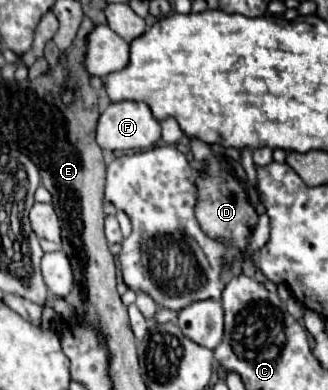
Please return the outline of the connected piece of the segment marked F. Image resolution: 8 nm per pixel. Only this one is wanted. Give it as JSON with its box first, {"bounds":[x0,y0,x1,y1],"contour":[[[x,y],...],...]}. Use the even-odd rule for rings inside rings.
{"bounds":[97,101,161,151],"contour":[[[117,101],[109,103],[99,117],[97,125],[97,143],[101,149],[111,151],[129,151],[129,149],[149,149],[161,139],[161,123],[153,117],[147,103],[139,101]]]}

